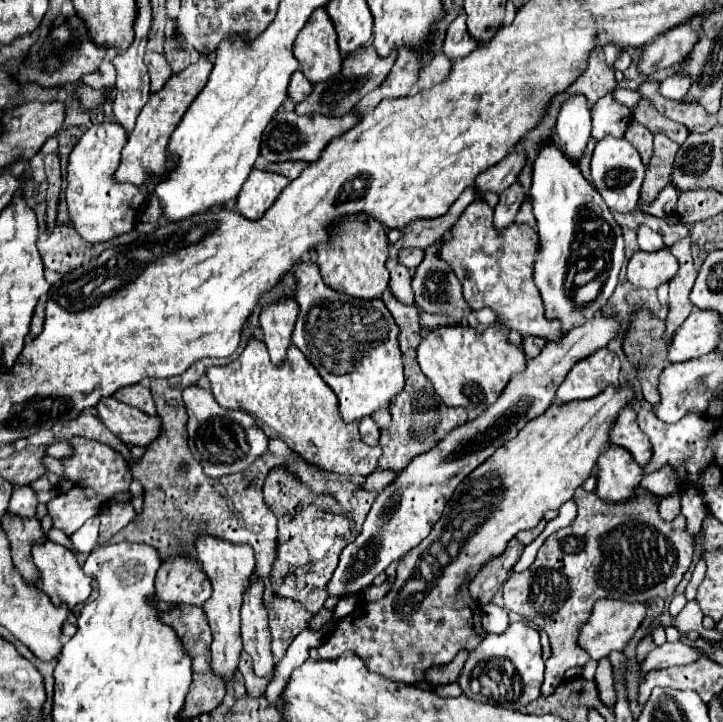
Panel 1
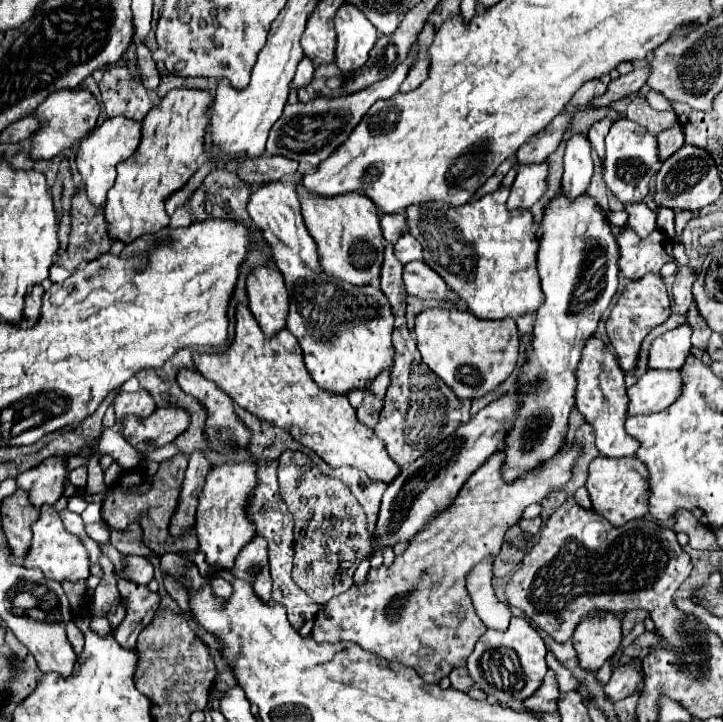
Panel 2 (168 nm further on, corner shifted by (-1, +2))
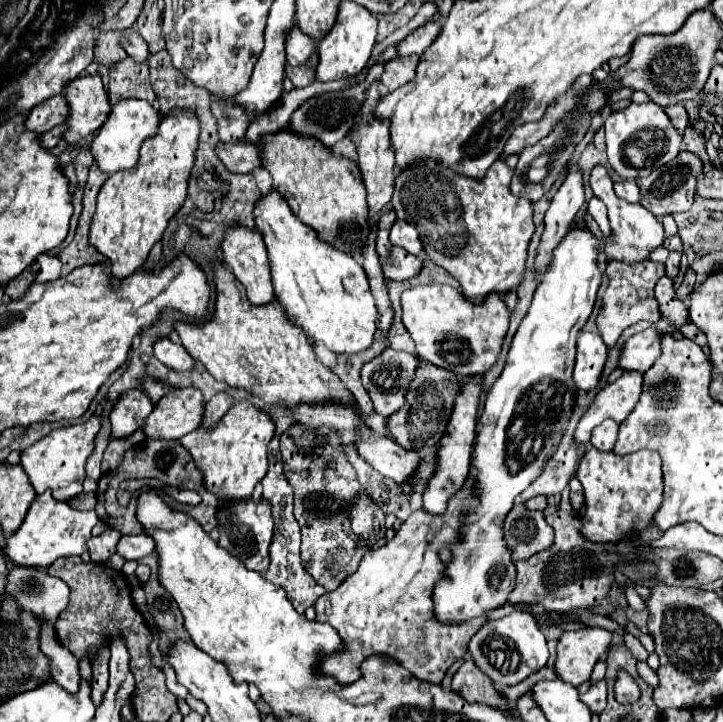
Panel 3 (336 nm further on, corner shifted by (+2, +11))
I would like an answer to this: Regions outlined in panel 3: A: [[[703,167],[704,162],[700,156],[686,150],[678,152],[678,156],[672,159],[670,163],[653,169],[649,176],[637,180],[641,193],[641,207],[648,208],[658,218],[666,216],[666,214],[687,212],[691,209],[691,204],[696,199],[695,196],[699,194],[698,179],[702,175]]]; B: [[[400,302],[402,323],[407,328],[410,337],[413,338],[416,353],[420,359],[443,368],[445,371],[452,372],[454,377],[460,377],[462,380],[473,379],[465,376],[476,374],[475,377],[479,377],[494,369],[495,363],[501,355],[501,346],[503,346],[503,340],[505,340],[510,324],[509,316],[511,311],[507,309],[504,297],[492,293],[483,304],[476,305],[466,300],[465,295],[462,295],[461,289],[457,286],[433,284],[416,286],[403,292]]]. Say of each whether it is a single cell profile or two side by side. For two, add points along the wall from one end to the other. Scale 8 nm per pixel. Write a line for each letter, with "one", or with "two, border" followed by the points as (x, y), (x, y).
A: one
B: one

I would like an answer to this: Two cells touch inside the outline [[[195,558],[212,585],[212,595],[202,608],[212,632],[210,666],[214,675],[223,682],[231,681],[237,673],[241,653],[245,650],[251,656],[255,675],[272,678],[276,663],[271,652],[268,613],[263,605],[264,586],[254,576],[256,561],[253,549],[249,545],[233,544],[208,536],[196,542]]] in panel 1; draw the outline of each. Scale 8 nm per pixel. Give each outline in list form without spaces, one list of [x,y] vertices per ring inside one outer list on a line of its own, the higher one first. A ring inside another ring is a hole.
[[[208,536],[196,542],[195,558],[200,562],[203,572],[212,585],[212,595],[202,606],[212,632],[211,670],[214,671],[214,675],[227,683],[235,677],[241,653],[244,651],[241,637],[241,611],[243,597],[255,572],[254,551],[249,545],[233,544]]]
[[[252,576],[251,584],[248,584],[243,597],[241,637],[243,650],[251,656],[255,675],[270,679],[274,675],[276,663],[271,652],[268,613],[263,605],[263,593],[263,583]]]

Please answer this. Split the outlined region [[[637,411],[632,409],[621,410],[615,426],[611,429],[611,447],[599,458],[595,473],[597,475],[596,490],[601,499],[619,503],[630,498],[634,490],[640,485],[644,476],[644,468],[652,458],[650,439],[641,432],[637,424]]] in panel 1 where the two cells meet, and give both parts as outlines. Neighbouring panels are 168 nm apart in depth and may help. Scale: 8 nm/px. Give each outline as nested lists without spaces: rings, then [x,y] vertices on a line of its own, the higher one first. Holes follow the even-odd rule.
[[[621,410],[615,426],[611,429],[610,438],[612,444],[627,449],[638,467],[644,470],[652,458],[652,445],[650,439],[641,432],[637,424],[637,416],[636,410]]]
[[[615,444],[599,458],[595,473],[597,494],[614,503],[630,498],[644,476],[627,449]]]

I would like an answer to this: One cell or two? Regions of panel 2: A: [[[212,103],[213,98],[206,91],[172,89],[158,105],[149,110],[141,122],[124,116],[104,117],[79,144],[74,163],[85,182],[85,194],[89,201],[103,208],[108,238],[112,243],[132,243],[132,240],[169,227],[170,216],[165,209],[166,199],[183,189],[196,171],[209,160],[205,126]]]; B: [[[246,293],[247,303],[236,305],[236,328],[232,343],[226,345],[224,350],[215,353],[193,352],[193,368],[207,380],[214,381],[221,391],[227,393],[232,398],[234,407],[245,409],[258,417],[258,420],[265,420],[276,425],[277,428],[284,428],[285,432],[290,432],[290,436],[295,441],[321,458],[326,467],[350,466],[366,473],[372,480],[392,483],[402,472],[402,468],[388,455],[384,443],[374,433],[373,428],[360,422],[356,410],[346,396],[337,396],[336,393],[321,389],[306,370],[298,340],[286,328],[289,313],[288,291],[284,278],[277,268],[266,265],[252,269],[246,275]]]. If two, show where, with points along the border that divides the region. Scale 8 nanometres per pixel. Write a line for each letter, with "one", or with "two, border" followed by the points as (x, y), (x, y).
A: two, border (141, 122), (140, 140), (135, 150), (116, 167), (115, 181), (107, 191), (102, 207)
B: two, border (247, 303), (252, 316), (267, 336), (273, 335), (283, 327), (285, 328)

